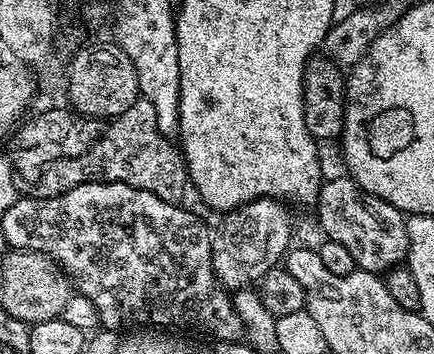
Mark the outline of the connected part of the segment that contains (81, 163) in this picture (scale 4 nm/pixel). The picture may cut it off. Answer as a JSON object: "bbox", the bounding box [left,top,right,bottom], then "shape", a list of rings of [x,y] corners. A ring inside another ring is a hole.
{"bbox":[26,96,201,212],"shape":[[[140,96],[125,112],[106,123],[99,138],[85,152],[76,158],[53,160],[27,186],[26,193],[32,198],[52,198],[61,196],[86,182],[120,182],[129,184],[138,190],[149,192],[165,204],[180,206],[182,210],[192,212],[200,209],[201,203],[191,177],[183,165],[182,153],[172,139],[167,138],[157,128],[157,112],[149,100]],[[39,178],[39,179],[38,179]]]}

